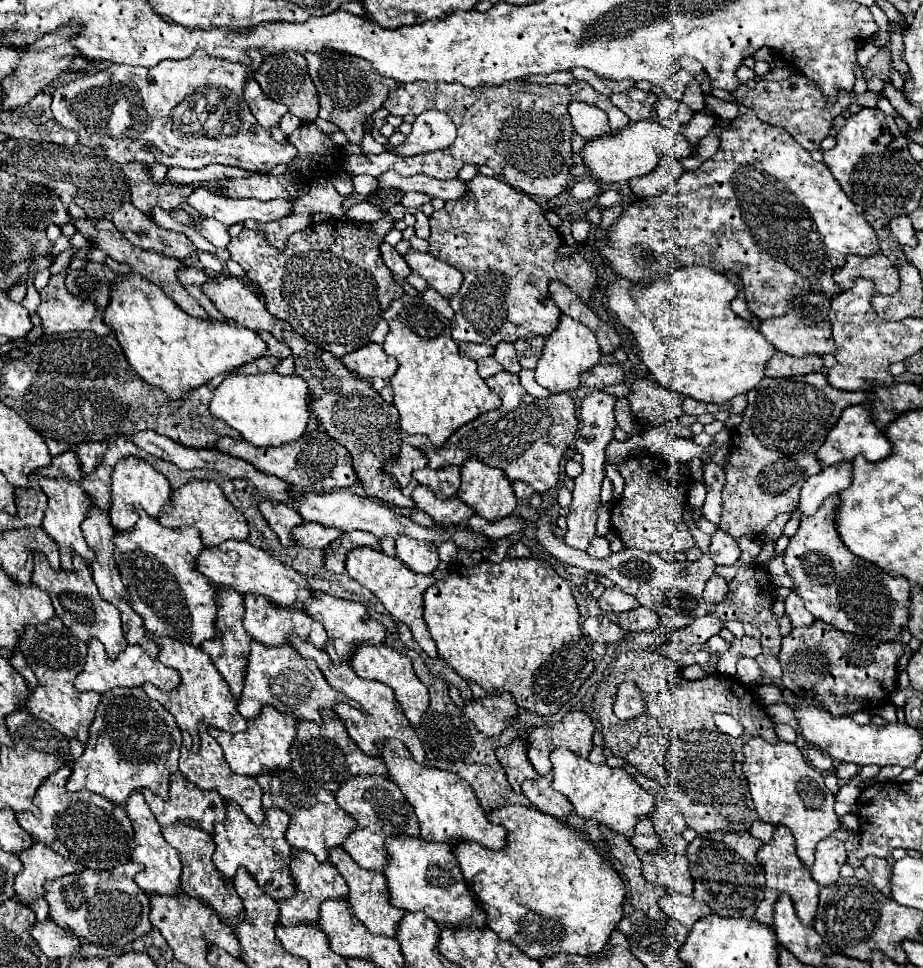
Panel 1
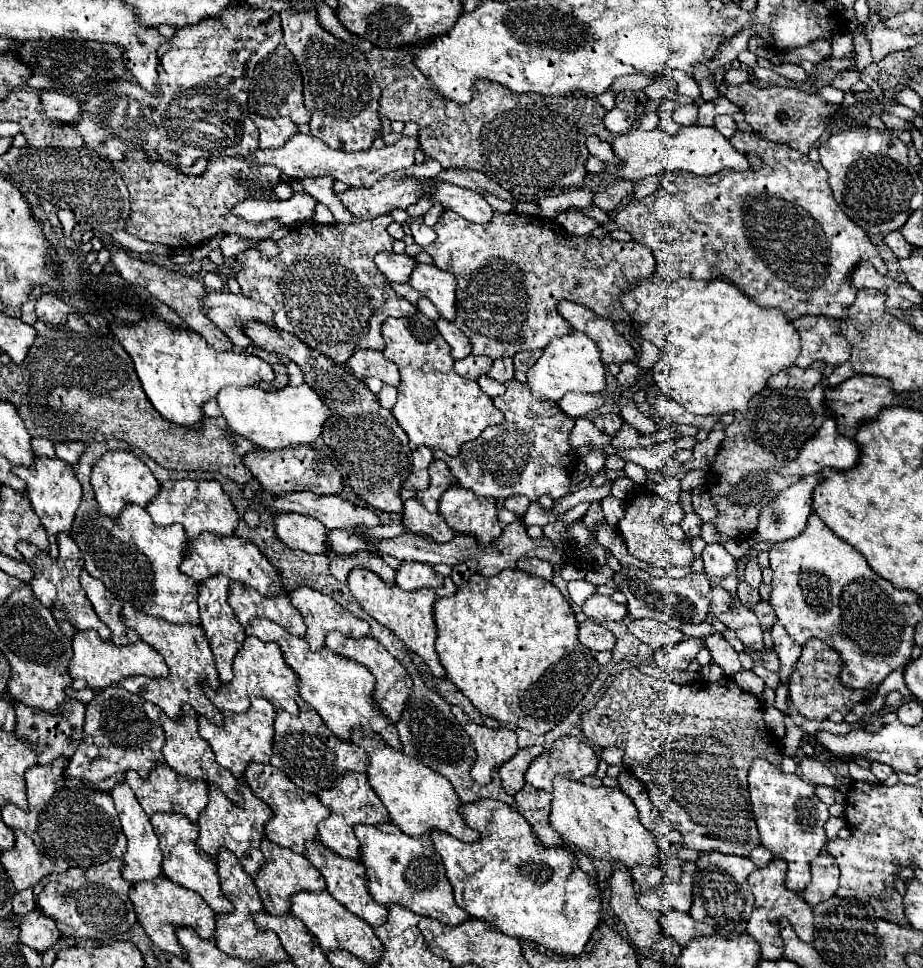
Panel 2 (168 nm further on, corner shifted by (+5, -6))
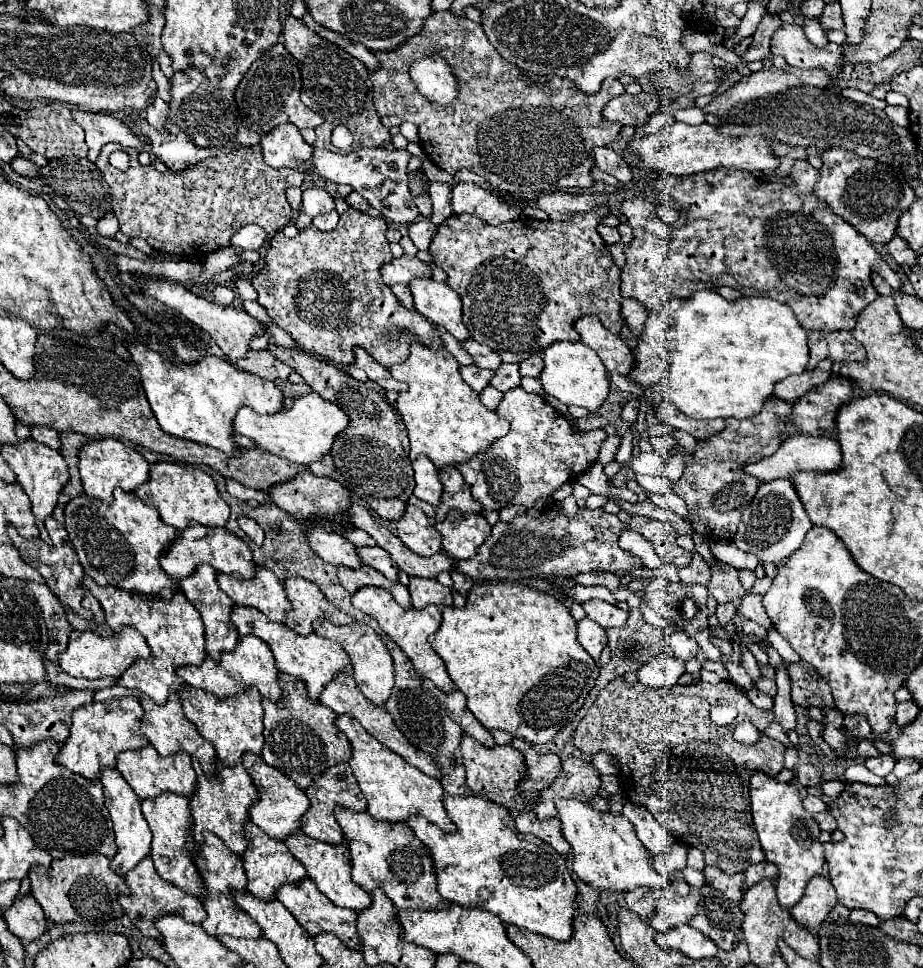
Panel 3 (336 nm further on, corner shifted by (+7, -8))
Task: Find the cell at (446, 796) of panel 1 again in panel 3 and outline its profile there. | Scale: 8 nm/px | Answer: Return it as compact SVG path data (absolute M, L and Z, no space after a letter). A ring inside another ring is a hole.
M349 714L337 716L335 726L349 738L353 744L353 758L349 760L349 766L359 782L359 788L367 800L367 812L381 822L407 822L411 816L425 816L429 822L441 826L445 832L455 832L455 824L447 816L447 810L443 806L443 786L437 778L431 778L411 766L405 758L401 758L397 752L383 746L379 740L375 740L357 720Z

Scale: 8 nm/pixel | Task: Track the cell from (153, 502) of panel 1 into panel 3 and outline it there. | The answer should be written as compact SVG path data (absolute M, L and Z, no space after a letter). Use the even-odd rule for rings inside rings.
M103 438L97 442L85 444L81 448L79 474L81 474L83 490L89 498L97 498L101 502L111 504L115 488L123 488L125 492L135 492L141 484L145 484L145 480L149 480L149 464L131 446L127 446L115 438Z

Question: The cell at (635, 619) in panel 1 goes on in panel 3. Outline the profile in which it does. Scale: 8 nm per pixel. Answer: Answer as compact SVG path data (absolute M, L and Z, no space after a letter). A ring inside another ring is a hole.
M675 632L675 634L671 634L671 636L667 638L667 644L673 648L675 656L681 658L681 660L693 658L693 656L697 654L697 650L699 650L697 642L691 640L685 632Z

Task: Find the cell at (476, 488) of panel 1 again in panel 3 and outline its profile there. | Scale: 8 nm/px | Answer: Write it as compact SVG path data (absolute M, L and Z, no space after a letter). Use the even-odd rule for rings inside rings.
M461 514L459 518L445 518L443 522L435 524L435 528L441 532L443 536L443 550L455 558L455 560L467 560L473 558L477 554L477 548L489 538L491 526L479 526L479 514Z

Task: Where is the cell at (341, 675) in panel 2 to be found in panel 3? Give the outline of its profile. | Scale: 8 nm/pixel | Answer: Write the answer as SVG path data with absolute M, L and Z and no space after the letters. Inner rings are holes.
M235 606L235 608L233 608L233 624L237 626L237 630L239 630L241 636L253 634L253 636L261 638L263 642L267 642L269 648L271 648L271 652L273 652L273 656L275 656L277 670L279 670L279 672L285 672L285 674L289 674L289 676L299 678L299 680L307 686L309 700L319 702L321 690L323 690L337 674L351 670L351 666L349 666L349 656L347 656L347 652L345 652L337 642L327 640L327 638L321 638L321 636L317 636L317 634L299 636L299 634L295 634L291 628L287 628L285 624L271 622L271 620L265 618L265 614L259 612L257 608Z

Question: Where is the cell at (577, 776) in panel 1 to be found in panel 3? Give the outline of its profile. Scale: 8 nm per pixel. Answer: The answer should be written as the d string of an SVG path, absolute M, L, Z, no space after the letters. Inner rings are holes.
M561 798L555 804L557 818L561 820L561 830L565 840L573 850L573 870L575 874L603 890L635 890L639 886L649 888L669 888L667 880L657 872L651 862L649 850L637 838L633 824L625 816L615 816L611 812L599 812L585 802L573 798Z

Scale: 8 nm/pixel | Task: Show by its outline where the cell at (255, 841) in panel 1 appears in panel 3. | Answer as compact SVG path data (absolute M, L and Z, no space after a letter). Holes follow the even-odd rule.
M193 762L193 768L197 772L197 792L195 792L193 800L189 802L189 806L191 806L191 816L193 816L195 840L201 844L205 840L203 832L213 832L227 844L229 850L243 854L247 848L245 824L249 822L249 808L257 800L257 788L255 788L251 776L245 772L245 768L241 764L231 768L231 766L223 766L221 762L217 762L221 780L209 780L197 762Z

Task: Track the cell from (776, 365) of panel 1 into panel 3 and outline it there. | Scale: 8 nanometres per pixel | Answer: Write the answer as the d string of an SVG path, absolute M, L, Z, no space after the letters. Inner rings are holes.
M817 369L813 371L805 370L803 374L789 376L789 378L781 380L781 382L777 382L773 394L775 394L777 398L781 398L781 400L795 402L795 400L799 400L801 396L805 396L805 392L809 392L811 388L825 383L827 378L829 378L829 372L827 372L827 370L823 370L823 372Z

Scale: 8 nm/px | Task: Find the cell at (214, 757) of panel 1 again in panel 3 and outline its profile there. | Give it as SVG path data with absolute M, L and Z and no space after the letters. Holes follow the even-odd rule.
M115 686L115 688L105 688L105 690L95 692L95 698L93 698L93 700L105 702L105 700L109 700L109 698L119 698L119 696L137 696L137 698L141 700L141 706L143 706L143 710L145 710L141 730L143 730L143 734L149 738L149 742L153 744L153 748L155 748L161 756L173 756L173 754L177 754L177 752L187 752L189 756L193 756L193 758L197 758L197 760L201 762L201 768L203 768L203 772L205 772L209 778L219 778L219 776L217 776L217 766L215 766L215 762L217 762L217 760L215 760L215 748L213 748L211 742L207 742L207 740L197 732L195 724L185 718L183 708L181 708L181 702L179 702L181 698L179 698L177 694L171 694L169 700L167 700L163 706L157 706L151 698L147 698L147 696L141 694L139 690L133 692L133 690L127 690L127 688L123 688L123 686Z

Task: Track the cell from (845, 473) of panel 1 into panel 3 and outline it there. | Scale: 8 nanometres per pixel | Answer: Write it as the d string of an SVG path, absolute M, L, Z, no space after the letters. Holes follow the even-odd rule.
M779 478L773 482L763 482L759 486L749 508L743 510L739 530L733 538L733 542L739 550L759 556L759 560L763 564L765 562L781 564L781 562L785 562L785 558L791 552L795 552L803 544L805 534L811 530L811 526L813 524L811 524L805 508L801 506L801 498L797 496L793 482L789 478Z

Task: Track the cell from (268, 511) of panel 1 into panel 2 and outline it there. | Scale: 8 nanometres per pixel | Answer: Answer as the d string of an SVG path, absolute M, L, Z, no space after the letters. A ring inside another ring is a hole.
M275 514L275 532L283 544L307 554L333 554L327 540L327 528L303 514Z

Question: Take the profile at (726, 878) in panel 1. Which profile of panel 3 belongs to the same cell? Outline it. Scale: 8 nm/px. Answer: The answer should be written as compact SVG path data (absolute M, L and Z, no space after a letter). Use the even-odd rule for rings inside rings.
M705 866L703 876L705 886L701 888L701 904L697 906L697 916L689 924L699 932L707 934L721 950L733 950L737 946L737 932L741 930L741 924L745 920L745 914L739 908L743 900L741 886L745 882L745 874L727 874L719 868Z

